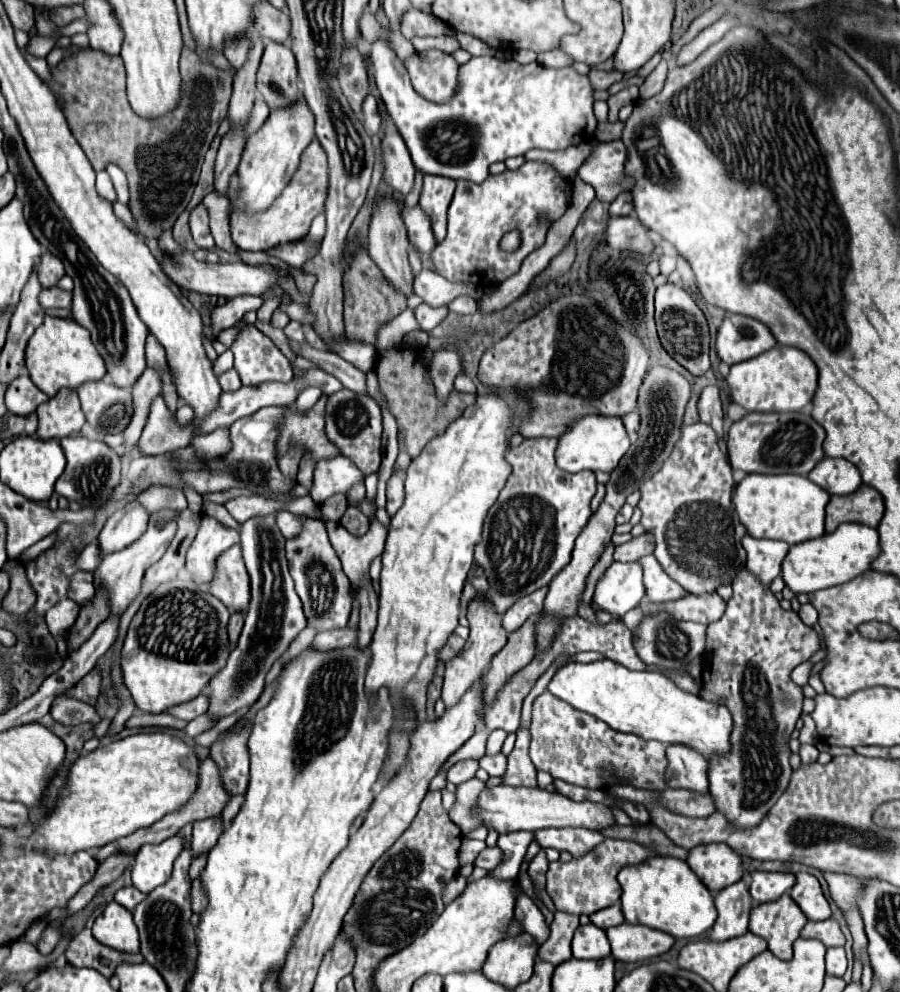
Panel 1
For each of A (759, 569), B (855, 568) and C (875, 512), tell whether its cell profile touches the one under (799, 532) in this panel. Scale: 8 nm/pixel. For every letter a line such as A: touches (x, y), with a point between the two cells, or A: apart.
A: touches (768, 538)
B: touches (807, 540)
C: touches (825, 514)

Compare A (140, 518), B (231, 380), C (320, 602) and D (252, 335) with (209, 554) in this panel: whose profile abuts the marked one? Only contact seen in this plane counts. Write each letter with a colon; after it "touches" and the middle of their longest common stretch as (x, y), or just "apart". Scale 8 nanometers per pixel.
A: apart
B: apart
C: apart
D: apart

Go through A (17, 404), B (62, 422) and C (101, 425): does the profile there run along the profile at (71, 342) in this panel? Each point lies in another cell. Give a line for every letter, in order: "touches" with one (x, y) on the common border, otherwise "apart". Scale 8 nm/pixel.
A: touches (39, 388)
B: touches (63, 387)
C: touches (91, 380)

